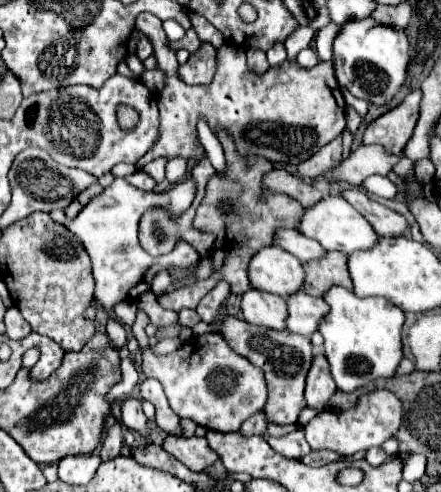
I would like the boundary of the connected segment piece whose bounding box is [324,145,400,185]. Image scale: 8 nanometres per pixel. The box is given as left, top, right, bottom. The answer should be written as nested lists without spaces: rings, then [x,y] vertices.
[[[360,145],[352,155],[336,165],[332,171],[324,175],[324,181],[330,179],[344,179],[350,185],[360,185],[370,175],[388,175],[392,167],[400,161],[400,155],[390,155],[380,149],[380,145]]]

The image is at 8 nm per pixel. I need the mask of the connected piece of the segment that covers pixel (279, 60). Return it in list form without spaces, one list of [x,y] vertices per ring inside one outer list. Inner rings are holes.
[[[274,45],[266,55],[268,55],[268,61],[270,61],[272,67],[282,65],[286,61],[286,49],[284,49],[284,45]]]

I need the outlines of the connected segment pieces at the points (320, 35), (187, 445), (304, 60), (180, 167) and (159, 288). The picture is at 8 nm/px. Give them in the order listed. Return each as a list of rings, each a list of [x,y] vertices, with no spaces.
[[[330,23],[328,27],[324,27],[316,33],[316,51],[318,51],[318,57],[322,61],[332,61],[334,59],[332,43],[334,43],[338,33],[340,33],[340,25],[336,25],[336,23]]]
[[[168,437],[162,447],[194,473],[204,471],[218,459],[218,455],[210,449],[206,437],[190,437],[190,439]]]
[[[310,47],[300,51],[300,55],[298,55],[298,65],[302,65],[302,67],[314,67],[316,63],[318,63],[318,57],[316,57],[316,53],[314,53]]]
[[[174,157],[174,159],[168,161],[168,165],[166,165],[166,179],[168,179],[172,185],[178,183],[178,181],[182,181],[186,173],[188,173],[188,161],[186,161],[186,159]]]
[[[160,273],[156,279],[154,279],[154,283],[152,283],[152,293],[156,295],[156,297],[160,297],[164,291],[168,291],[168,287],[172,287],[174,285],[174,281],[172,281],[172,275],[170,273]]]

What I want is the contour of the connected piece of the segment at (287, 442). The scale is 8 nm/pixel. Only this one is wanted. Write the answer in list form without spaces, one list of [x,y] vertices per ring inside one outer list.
[[[294,431],[294,433],[290,433],[286,437],[278,437],[278,439],[276,437],[266,437],[266,439],[268,439],[270,447],[276,453],[284,455],[286,459],[300,459],[310,453],[310,445],[304,439],[304,431]]]

